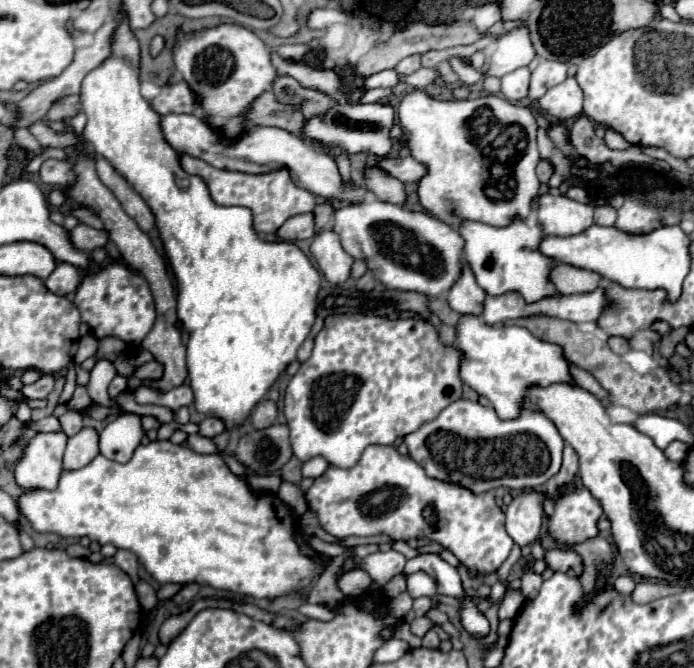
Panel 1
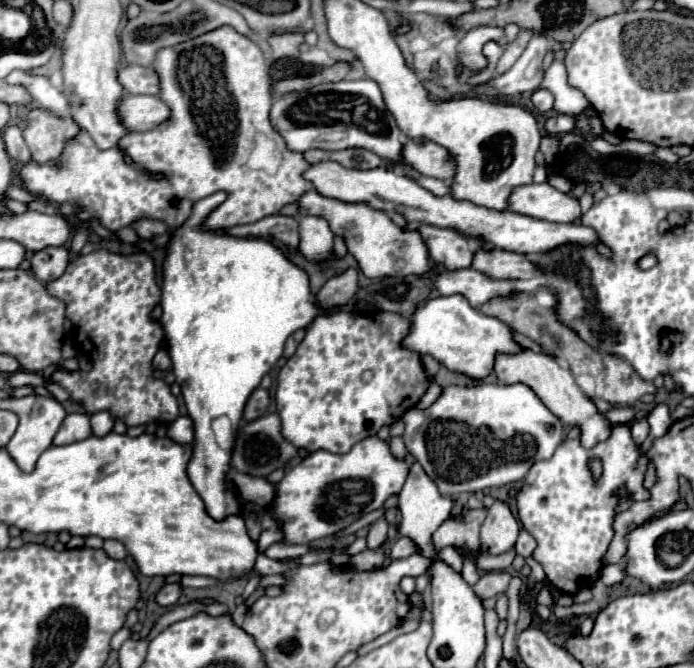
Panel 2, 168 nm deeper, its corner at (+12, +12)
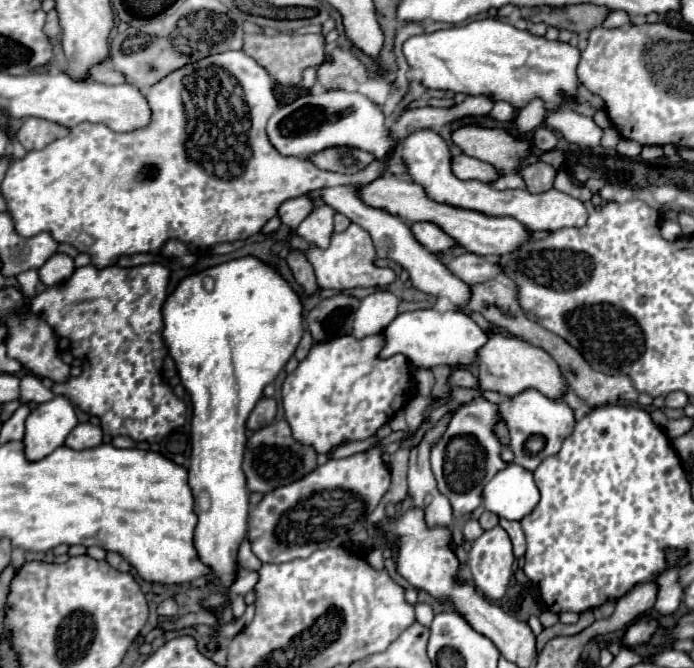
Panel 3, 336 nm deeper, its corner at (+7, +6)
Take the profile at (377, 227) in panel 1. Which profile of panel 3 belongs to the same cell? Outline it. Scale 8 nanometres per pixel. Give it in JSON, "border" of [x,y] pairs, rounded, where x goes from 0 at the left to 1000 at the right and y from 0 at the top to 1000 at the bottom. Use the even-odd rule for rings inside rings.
{"border":[[[431,293],[431,296],[408,302],[402,311],[402,323],[405,323],[405,332],[416,341],[416,347],[425,350],[428,338],[451,317],[451,311],[454,305],[445,293]]]}

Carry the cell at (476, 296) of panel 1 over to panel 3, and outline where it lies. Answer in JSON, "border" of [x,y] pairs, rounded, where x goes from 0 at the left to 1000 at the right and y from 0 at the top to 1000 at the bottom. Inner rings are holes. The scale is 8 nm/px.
{"border":[[[601,332],[601,335],[592,338],[592,347],[595,347],[598,359],[604,365],[610,365],[624,380],[644,377],[644,374],[650,374],[656,368],[656,359],[647,356],[633,338],[627,338],[621,332]]]}

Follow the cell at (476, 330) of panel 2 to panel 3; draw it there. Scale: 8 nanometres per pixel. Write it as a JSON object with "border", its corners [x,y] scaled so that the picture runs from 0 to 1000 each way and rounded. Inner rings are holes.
{"border":[[[598,464],[575,470],[558,491],[555,491],[555,518],[549,524],[549,536],[561,536],[566,530],[584,530],[598,551],[624,551],[624,548],[650,548],[664,551],[687,542],[687,524],[699,518],[705,500],[693,494],[684,479],[667,464],[644,464],[630,467],[618,464]]]}

